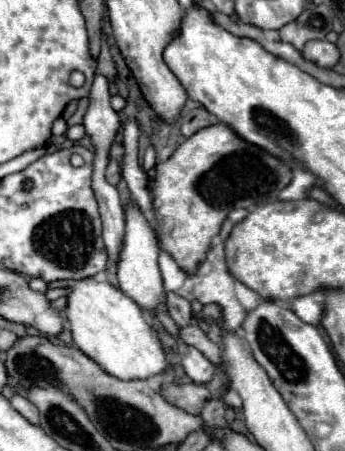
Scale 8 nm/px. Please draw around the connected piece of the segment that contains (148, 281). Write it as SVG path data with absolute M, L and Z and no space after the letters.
M131 205L127 209L127 223L125 223L125 241L123 241L123 253L117 263L117 277L119 277L119 287L123 293L127 293L135 303L139 303L147 317L155 315L155 307L159 301L165 301L165 289L163 289L163 279L159 273L157 265L159 257L159 245L155 233L149 229L145 215Z

